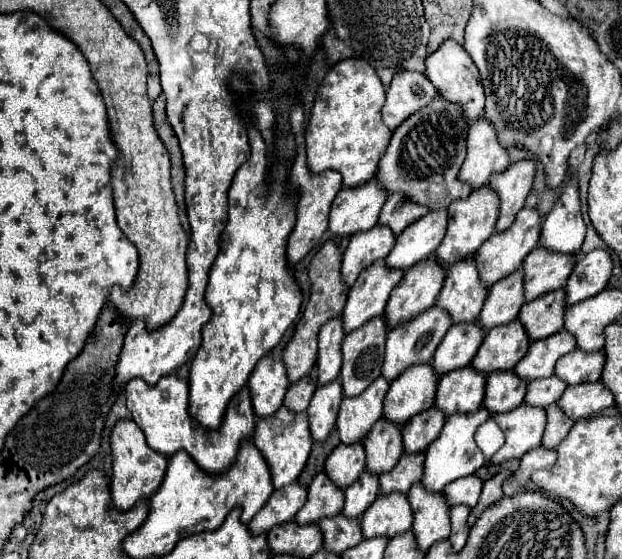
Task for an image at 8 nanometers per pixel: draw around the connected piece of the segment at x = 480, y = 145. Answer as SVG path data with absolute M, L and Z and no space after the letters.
M479 118L477 124L469 126L467 134L467 158L459 172L459 180L469 184L473 190L485 186L491 174L509 168L507 150L503 150L495 138L493 126Z

